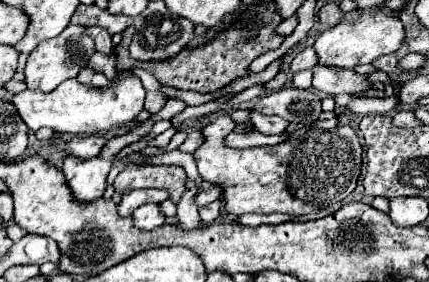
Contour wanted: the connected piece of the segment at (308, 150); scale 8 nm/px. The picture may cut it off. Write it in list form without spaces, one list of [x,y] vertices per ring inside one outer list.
[[[219,116],[213,122],[209,122],[203,128],[203,144],[195,150],[195,162],[199,168],[199,176],[205,182],[223,186],[223,198],[225,198],[225,210],[229,214],[241,216],[247,212],[257,214],[271,214],[271,212],[283,212],[283,214],[319,214],[325,212],[331,204],[337,204],[345,200],[357,184],[359,172],[361,172],[361,144],[351,126],[337,126],[333,130],[311,130],[307,136],[287,140],[277,146],[259,146],[259,148],[247,148],[247,150],[235,150],[225,146],[225,136],[235,128],[231,116]]]

